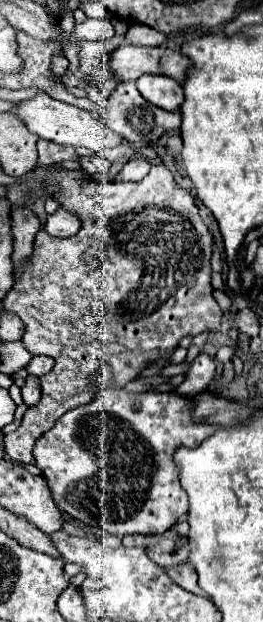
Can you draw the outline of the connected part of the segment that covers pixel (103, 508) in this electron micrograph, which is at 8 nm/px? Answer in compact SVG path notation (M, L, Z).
M102 365L92 383L98 387L98 397L76 409L66 411L56 425L46 431L34 445L34 461L46 479L52 499L60 511L86 525L100 525L106 533L124 535L152 535L170 529L188 509L186 491L178 485L178 469L174 469L172 453L178 445L194 447L206 439L214 427L196 425L190 417L190 397L176 393L126 393L124 389L110 389L110 367Z

